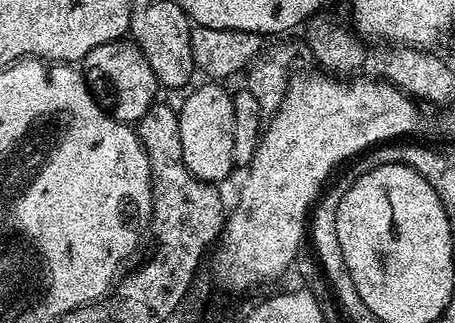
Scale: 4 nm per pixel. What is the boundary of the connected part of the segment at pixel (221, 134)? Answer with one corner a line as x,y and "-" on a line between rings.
204,82
197,92
189,91
184,105
179,105
178,115
180,118
180,137
182,138
182,158
184,164
199,180
205,180
208,184
219,185
220,180
227,178
234,172
232,159
234,158
234,108
232,106
233,93
224,89
225,85
220,82

